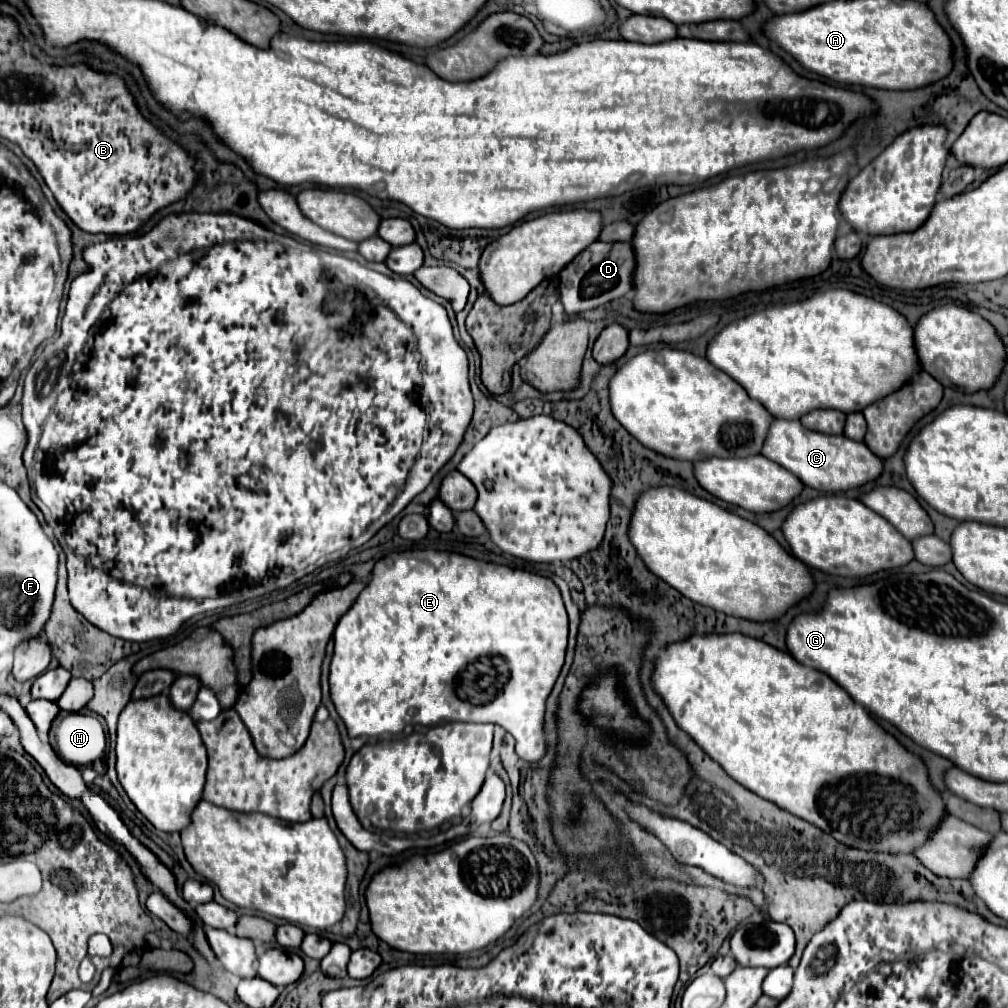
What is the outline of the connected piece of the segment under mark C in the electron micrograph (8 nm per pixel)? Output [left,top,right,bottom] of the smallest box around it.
[762,419,882,491]

